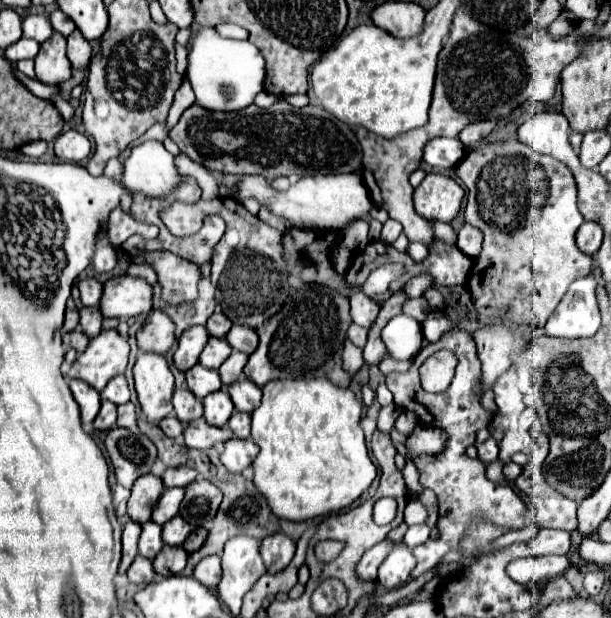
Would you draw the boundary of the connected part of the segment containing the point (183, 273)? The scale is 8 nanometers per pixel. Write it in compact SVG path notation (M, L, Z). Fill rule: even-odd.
M145 252L133 260L155 268L167 302L179 304L197 298L197 282L201 272L193 262L187 262L173 252Z

